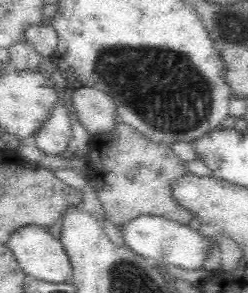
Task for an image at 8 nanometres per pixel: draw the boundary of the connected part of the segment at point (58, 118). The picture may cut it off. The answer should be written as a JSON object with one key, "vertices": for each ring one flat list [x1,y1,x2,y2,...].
{"vertices":[[58,99,58,103,56,103,54,111,50,113,48,121,34,135,37,147,45,154,57,156,63,151,67,151,72,135,70,122,67,109,64,109,61,99]]}

